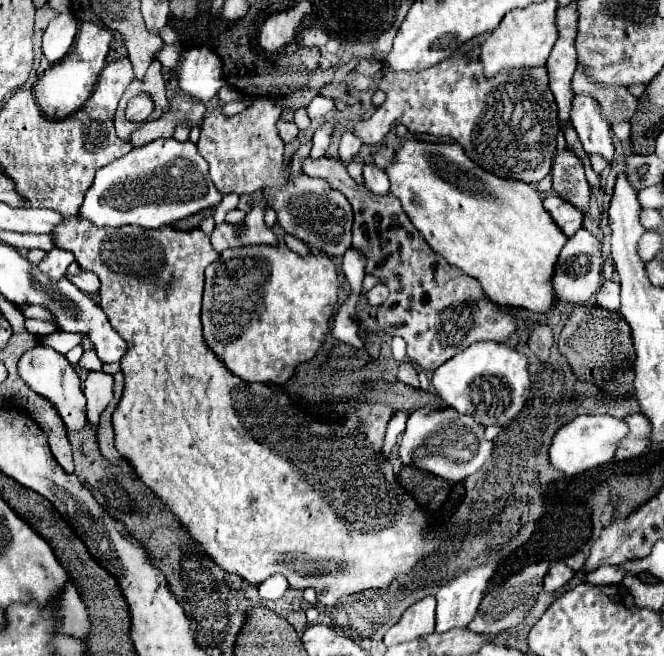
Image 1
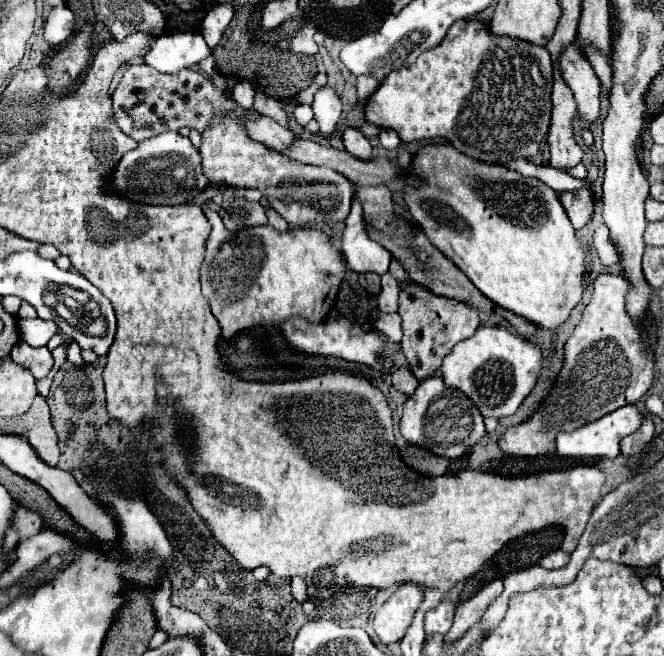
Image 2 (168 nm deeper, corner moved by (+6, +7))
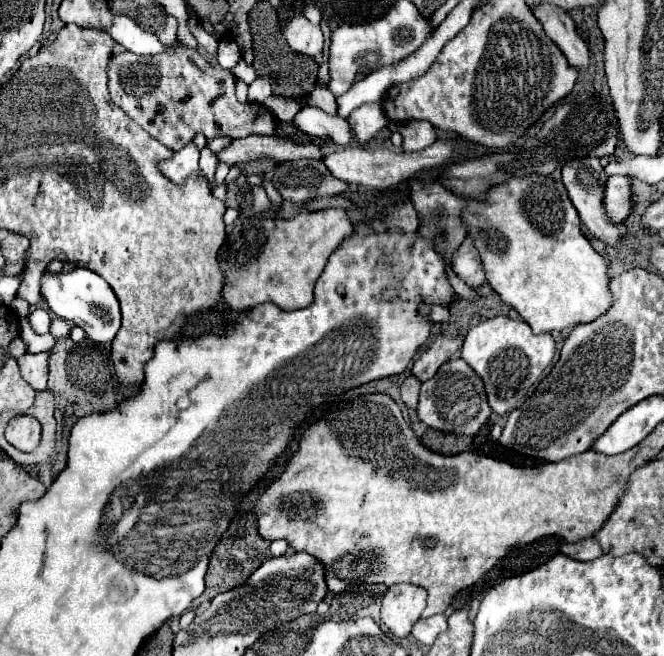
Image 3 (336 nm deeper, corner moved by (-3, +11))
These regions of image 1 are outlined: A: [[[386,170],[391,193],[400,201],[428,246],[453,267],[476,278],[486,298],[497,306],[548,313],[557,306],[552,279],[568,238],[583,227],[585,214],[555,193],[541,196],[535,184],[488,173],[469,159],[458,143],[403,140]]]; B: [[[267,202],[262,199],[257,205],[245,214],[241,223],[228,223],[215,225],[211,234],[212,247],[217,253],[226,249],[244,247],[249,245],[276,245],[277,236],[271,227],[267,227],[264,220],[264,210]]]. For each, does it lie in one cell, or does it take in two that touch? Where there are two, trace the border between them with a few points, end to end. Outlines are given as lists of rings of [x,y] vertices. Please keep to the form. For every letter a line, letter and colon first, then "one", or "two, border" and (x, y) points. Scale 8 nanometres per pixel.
A: two, border (544, 197), (542, 199), (544, 208), (556, 225), (569, 237)
B: one

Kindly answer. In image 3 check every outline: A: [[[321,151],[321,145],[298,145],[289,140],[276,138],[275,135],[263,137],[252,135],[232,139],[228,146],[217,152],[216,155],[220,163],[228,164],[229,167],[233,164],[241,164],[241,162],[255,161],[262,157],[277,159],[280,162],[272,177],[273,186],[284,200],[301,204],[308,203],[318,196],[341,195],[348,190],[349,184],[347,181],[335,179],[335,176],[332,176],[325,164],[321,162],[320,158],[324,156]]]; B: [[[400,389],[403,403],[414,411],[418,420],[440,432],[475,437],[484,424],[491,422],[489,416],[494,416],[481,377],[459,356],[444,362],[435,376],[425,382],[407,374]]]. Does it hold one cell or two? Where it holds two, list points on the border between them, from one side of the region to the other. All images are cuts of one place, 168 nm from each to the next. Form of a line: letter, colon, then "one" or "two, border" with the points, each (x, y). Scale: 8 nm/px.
A: two, border (319, 159), (304, 157), (279, 162)
B: two, border (422, 382), (419, 386), (417, 406), (414, 411)

